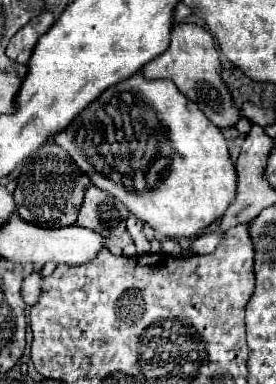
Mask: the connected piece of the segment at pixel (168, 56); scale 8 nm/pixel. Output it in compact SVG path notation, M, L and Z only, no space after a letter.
M175 24L171 30L171 44L169 48L155 60L143 66L143 76L147 80L155 78L165 78L175 82L175 86L193 102L199 102L201 110L205 116L219 128L229 128L235 126L239 120L239 110L231 102L231 94L223 88L221 80L221 62L219 54L215 50L215 40L213 36L201 28L199 24Z

